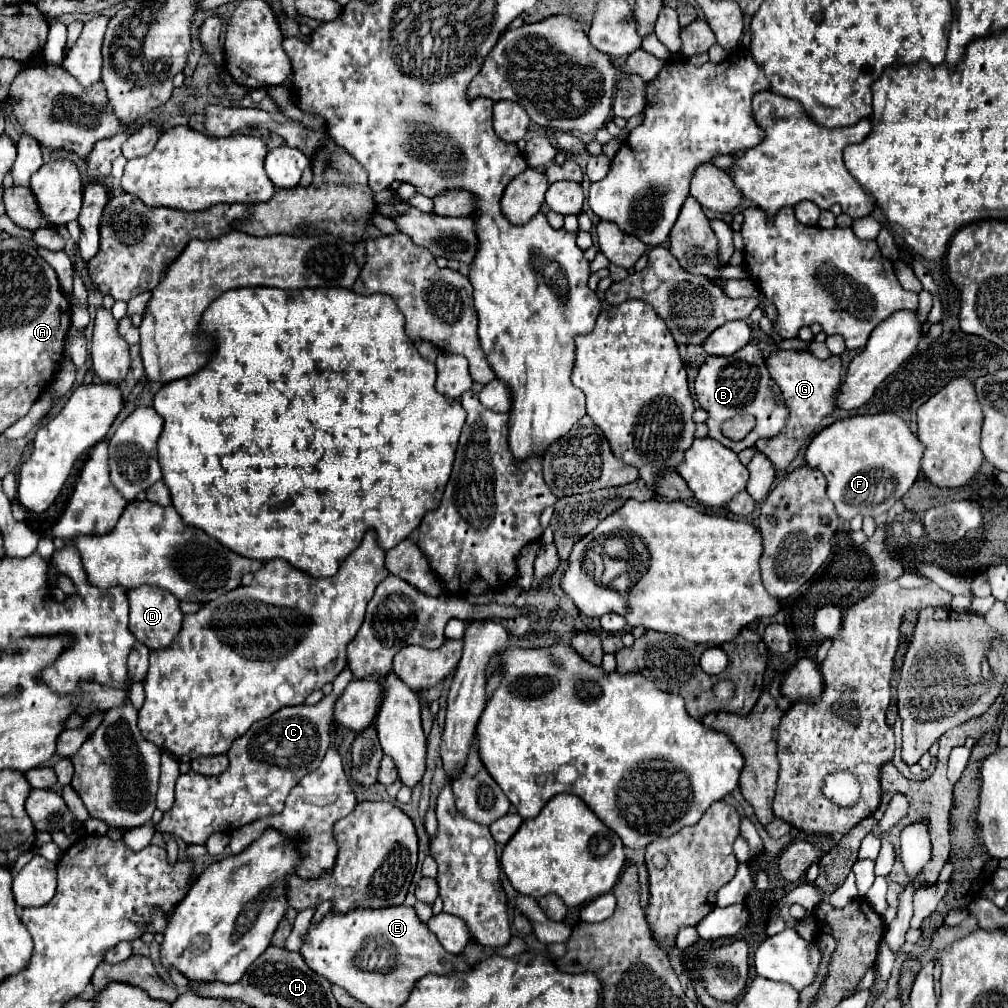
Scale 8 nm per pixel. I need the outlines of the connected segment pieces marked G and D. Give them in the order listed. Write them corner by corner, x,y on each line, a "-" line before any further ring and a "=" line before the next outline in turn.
780,349
766,359
766,367
768,367
768,373
774,379
774,383
780,387
784,403
788,405
788,421
786,421
780,437
756,441
754,449
766,453
772,459
772,463
776,465
776,469
784,471
788,467
788,463
798,455
798,451
808,443
808,437
814,431
814,427
820,425
820,421
834,411
832,405
834,405
834,395
842,381
842,377
840,377
842,363
840,363
840,357
836,357
836,355
830,359
818,359
810,351
=
146,585
144,589
130,589
128,605
130,605
130,629
150,649
164,649
164,645
170,645
176,633
180,633
184,615
178,607
176,597
172,597
172,593
168,593
166,589
152,589
152,585

